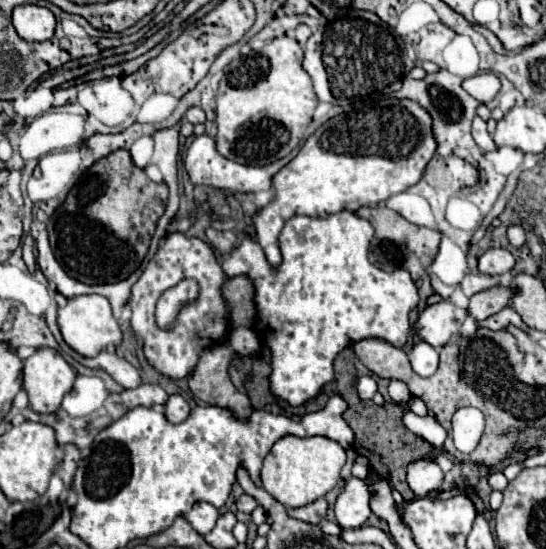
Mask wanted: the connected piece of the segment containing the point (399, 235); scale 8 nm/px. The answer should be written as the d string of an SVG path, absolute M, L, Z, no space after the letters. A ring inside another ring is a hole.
M380 204L376 208L360 208L356 214L366 218L376 230L374 238L372 238L372 258L380 270L392 272L394 268L404 268L410 272L412 280L418 280L426 272L426 268L434 262L434 258L438 254L440 238L442 238L442 234L438 230L416 226L416 224L404 220L398 212L386 208L384 204Z

